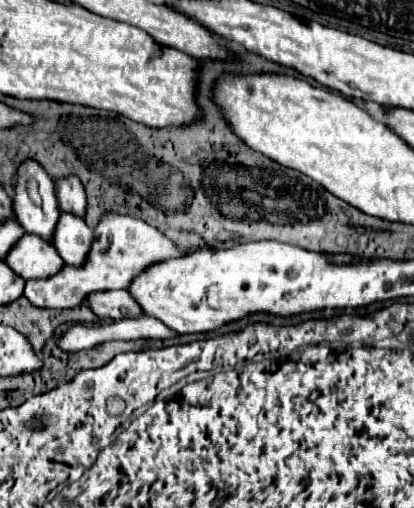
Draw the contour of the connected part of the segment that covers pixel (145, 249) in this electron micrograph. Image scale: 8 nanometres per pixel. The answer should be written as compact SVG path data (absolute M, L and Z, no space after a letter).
M108 213L94 229L94 243L82 267L64 265L64 269L52 279L26 281L24 295L36 307L72 309L72 307L84 305L92 291L128 289L132 279L136 279L136 275L140 275L140 271L144 271L152 263L162 263L164 259L174 259L174 257L184 257L184 255L186 251L180 251L180 247L176 247L172 239L168 239L164 233L150 227L142 219L136 219L130 215Z

